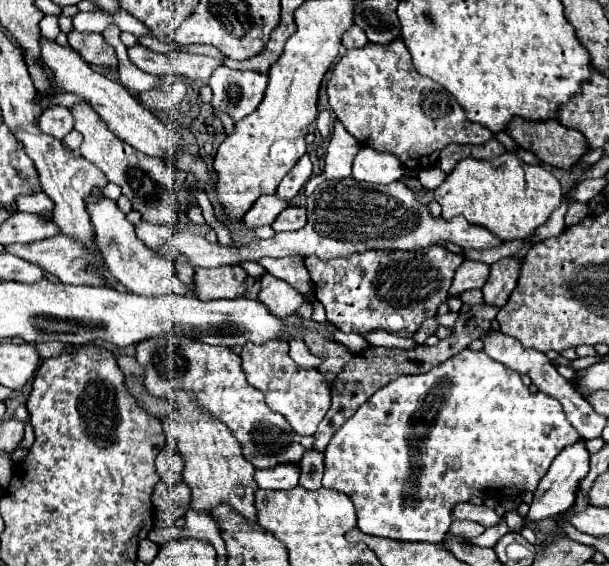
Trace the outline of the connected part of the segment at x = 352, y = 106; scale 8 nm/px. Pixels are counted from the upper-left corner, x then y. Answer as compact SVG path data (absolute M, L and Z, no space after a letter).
M403 39L387 45L367 43L361 49L347 51L335 63L327 93L337 119L361 145L395 153L411 171L435 165L439 151L449 143L481 145L493 137L487 127L469 123L449 91L415 71Z

